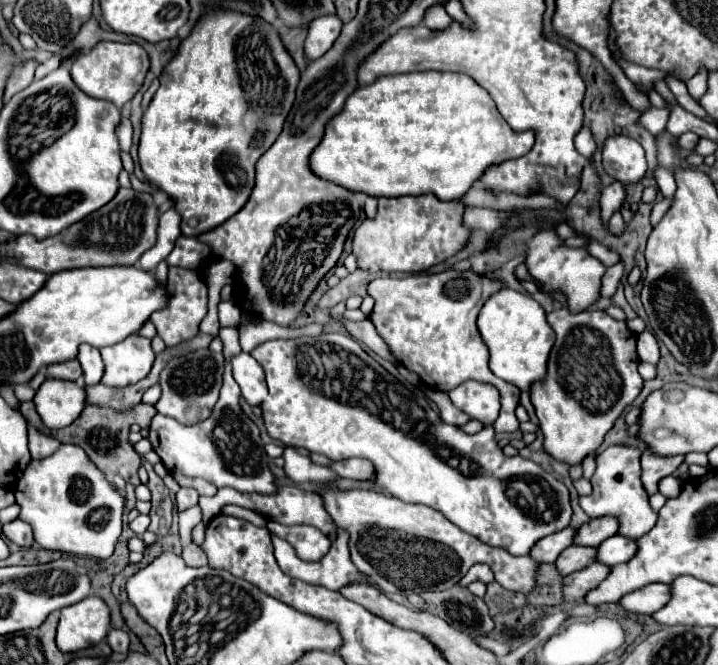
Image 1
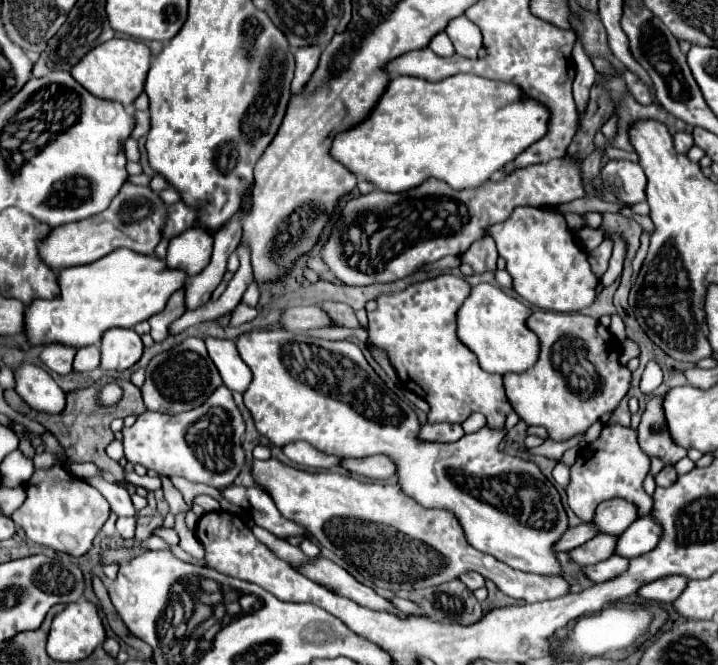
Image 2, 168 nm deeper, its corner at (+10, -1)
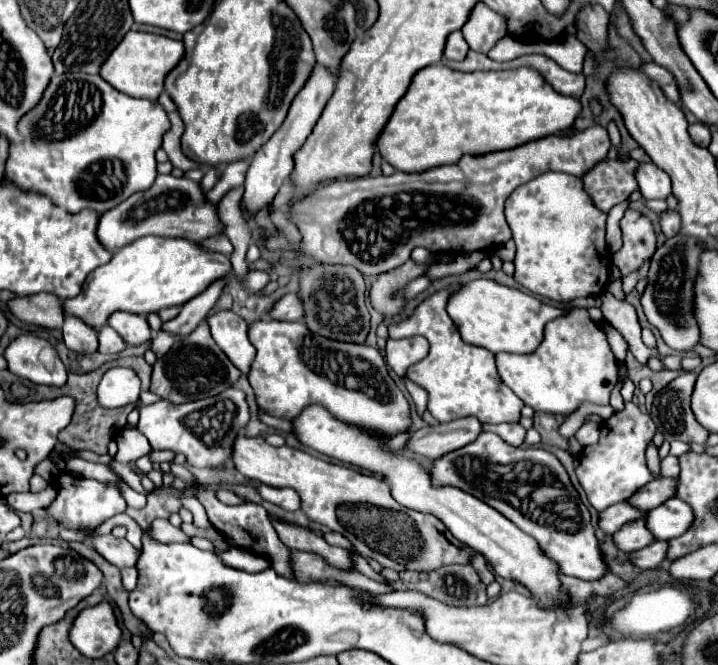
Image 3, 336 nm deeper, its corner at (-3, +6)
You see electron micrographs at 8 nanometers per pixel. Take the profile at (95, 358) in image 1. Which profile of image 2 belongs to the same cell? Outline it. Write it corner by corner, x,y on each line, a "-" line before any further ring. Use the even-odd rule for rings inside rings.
83,346
83,348
77,350
73,368
77,372
87,372
87,370
95,370
99,366
99,362
101,362
99,348
97,346

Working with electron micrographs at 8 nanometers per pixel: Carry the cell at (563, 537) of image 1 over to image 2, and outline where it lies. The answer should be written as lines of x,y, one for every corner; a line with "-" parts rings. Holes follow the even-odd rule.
593,522
589,524
579,524
577,528
569,528
567,534
563,534
563,538
557,542
555,550
557,552
567,552
567,550
573,550
577,546
583,546
585,542
589,542
591,538
595,538
599,534
597,526

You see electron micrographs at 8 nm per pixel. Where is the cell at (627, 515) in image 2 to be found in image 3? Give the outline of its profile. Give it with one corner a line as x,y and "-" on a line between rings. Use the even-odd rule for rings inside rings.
666,477
654,479
648,485
644,485
636,495
632,495
632,499
626,499
626,503
636,507
638,511
648,513
652,507
658,507
666,499
674,497
676,483
678,483
678,479
666,479

